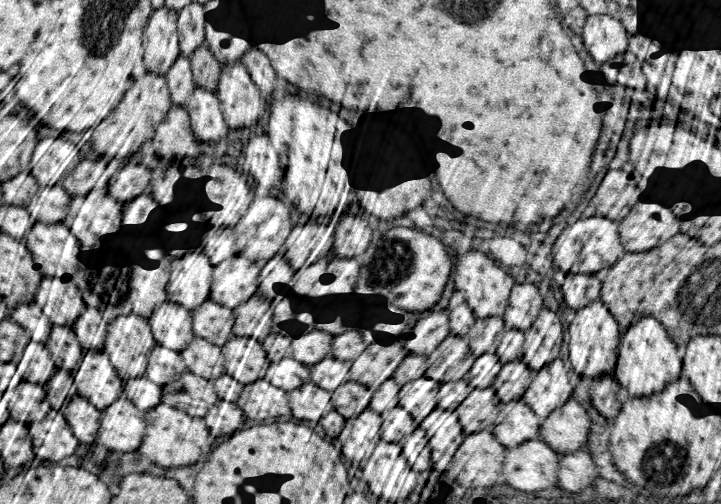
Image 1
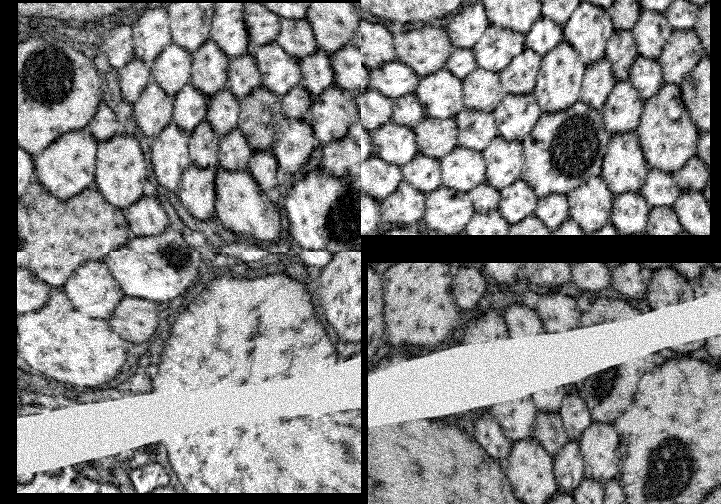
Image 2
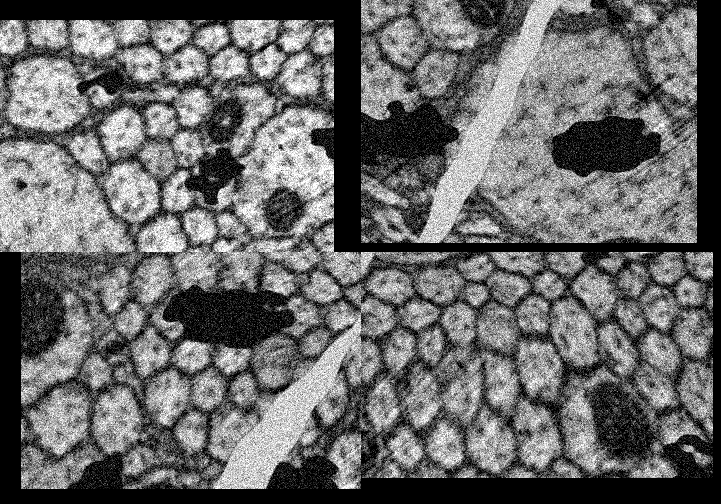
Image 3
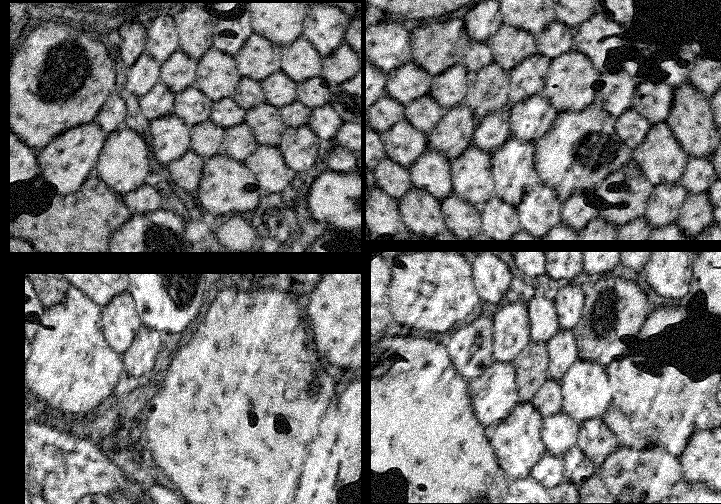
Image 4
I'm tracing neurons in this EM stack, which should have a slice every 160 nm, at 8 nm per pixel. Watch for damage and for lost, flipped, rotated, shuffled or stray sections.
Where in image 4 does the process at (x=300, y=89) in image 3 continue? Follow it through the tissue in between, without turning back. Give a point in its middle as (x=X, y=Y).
(x=671, y=268)

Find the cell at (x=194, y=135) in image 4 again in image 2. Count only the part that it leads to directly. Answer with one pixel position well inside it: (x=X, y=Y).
(x=204, y=145)

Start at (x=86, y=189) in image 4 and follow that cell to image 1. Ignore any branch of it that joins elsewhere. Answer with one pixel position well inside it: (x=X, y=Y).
(x=698, y=286)

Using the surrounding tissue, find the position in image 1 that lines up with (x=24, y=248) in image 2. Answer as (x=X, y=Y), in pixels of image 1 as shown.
(x=694, y=287)

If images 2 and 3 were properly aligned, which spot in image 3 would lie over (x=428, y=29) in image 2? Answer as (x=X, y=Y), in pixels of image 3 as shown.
(x=440, y=272)

